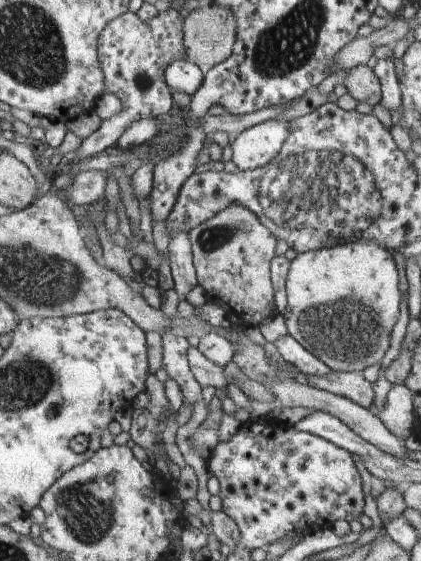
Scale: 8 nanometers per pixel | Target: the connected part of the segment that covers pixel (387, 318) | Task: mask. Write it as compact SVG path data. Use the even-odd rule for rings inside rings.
M357 239L321 251L298 254L290 266L287 278L289 307L283 311L287 333L291 334L307 351L314 353L329 367L337 369L339 363L351 363L355 372L381 363L383 355L393 343L393 327L401 315L405 294L399 291L399 273L391 251L371 239Z

